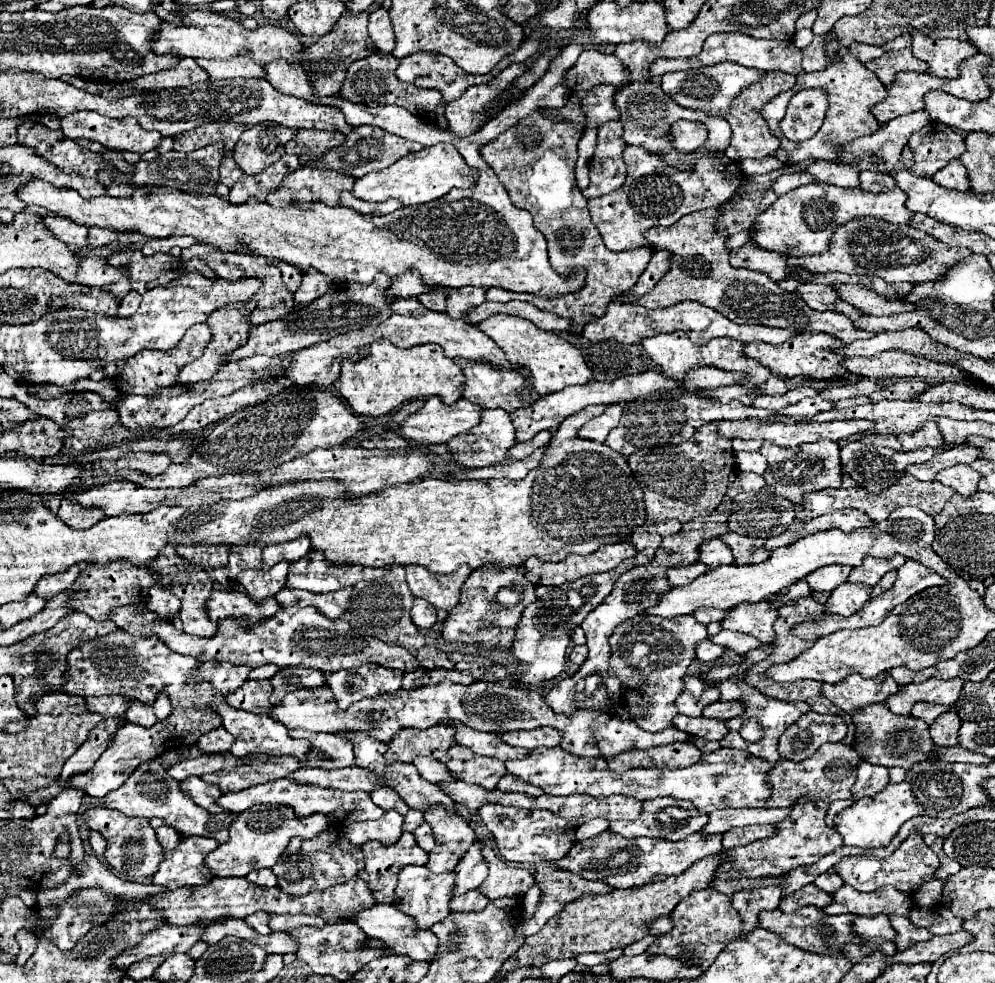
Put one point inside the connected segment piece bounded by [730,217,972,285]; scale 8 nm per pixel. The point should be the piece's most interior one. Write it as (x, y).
(867, 246)

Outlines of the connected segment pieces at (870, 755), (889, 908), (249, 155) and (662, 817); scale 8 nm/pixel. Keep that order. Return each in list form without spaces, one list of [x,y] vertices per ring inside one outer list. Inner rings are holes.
[[[884,703],[862,707],[858,713],[852,715],[852,723],[856,725],[854,745],[856,745],[858,753],[866,761],[870,761],[872,765],[910,769],[918,761],[934,759],[936,751],[940,749],[932,743],[928,723],[924,723],[924,721],[912,717],[912,715],[908,715],[908,717],[894,715]]]
[[[842,885],[832,893],[832,903],[824,907],[824,913],[830,915],[842,915],[842,913],[852,913],[852,915],[908,915],[914,907],[914,899],[908,893],[898,891],[896,887],[880,887],[872,893],[862,893],[856,891],[850,885]]]
[[[260,123],[246,129],[236,143],[234,161],[244,175],[262,173],[268,165],[276,163],[284,155],[284,145],[296,135],[296,129],[282,125]]]
[[[662,797],[662,799],[644,801],[644,809],[636,821],[612,821],[610,831],[620,833],[624,837],[652,837],[652,839],[680,841],[692,833],[698,833],[706,823],[708,823],[708,815],[698,813],[698,809],[694,805],[690,805],[688,801]]]

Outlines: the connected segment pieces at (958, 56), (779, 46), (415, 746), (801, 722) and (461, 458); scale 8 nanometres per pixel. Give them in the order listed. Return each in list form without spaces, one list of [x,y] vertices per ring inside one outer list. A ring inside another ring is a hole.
[[[922,33],[912,35],[912,53],[914,57],[928,63],[928,71],[936,77],[952,79],[958,73],[958,65],[976,55],[978,49],[972,43],[958,39],[932,39]]]
[[[714,33],[706,39],[702,53],[698,53],[696,57],[660,59],[660,61],[652,63],[652,79],[662,77],[668,71],[688,71],[692,67],[704,67],[704,65],[714,65],[714,63],[722,63],[722,61],[734,61],[744,67],[754,67],[760,71],[780,69],[790,75],[802,73],[802,51],[792,41],[766,41],[766,39],[754,39],[754,37],[738,35],[738,33]]]
[[[434,725],[430,729],[400,729],[392,741],[388,741],[386,759],[388,761],[412,761],[418,755],[440,759],[456,741],[456,729],[450,725]]]
[[[814,711],[804,713],[794,725],[780,737],[778,753],[788,761],[804,761],[816,753],[824,743],[842,741],[846,735],[846,723],[838,715],[818,715]]]
[[[484,409],[482,419],[476,427],[472,427],[468,433],[456,435],[448,447],[454,455],[454,461],[466,467],[488,467],[488,465],[504,465],[510,461],[508,449],[516,443],[514,427],[510,421],[510,415],[504,409]]]

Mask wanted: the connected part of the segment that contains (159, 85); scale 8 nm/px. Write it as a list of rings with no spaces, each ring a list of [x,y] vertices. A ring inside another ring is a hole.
[[[184,57],[176,67],[168,71],[158,71],[154,75],[144,75],[134,81],[130,81],[130,87],[140,87],[148,91],[160,91],[160,89],[174,89],[174,87],[188,87],[200,81],[208,81],[208,71],[204,71],[194,59]]]

